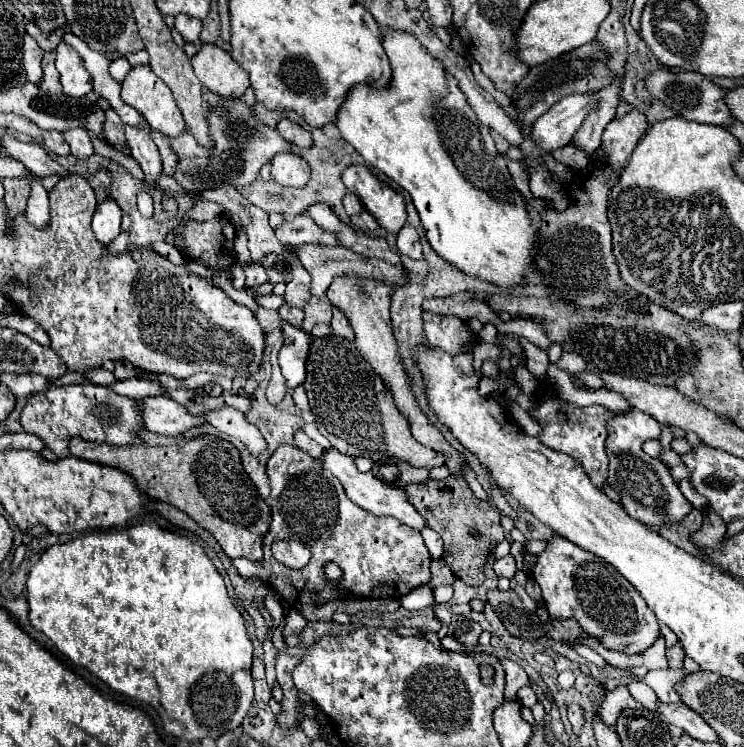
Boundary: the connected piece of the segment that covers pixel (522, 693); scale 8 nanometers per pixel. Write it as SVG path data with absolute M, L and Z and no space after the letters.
M520 688L520 690L518 690L518 700L520 700L520 704L524 704L524 706L528 706L528 708L532 708L532 706L538 702L536 692L534 692L532 688Z

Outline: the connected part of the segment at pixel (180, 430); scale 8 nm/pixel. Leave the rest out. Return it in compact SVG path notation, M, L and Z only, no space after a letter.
M166 396L156 398L142 398L142 410L144 410L144 426L152 432L164 434L164 436L182 436L184 432L202 426L202 416L192 416L186 406L174 402Z

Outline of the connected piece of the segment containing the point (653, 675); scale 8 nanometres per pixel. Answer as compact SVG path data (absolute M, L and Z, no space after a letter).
M666 668L666 670L650 670L646 676L644 676L644 682L656 692L656 696L662 700L662 702L680 702L680 696L676 692L676 684L684 682L684 676L686 672L684 670L672 670L672 668Z

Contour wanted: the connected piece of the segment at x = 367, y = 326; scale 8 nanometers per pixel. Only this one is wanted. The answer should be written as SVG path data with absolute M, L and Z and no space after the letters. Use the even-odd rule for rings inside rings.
M340 276L332 282L332 286L328 288L328 298L330 302L340 308L354 334L356 334L356 348L360 350L360 354L370 362L370 366L374 368L376 374L380 374L386 390L394 396L394 402L398 406L398 410L402 412L402 416L410 422L410 430L412 430L412 436L422 444L422 446L428 446L432 450L438 450L446 456L446 466L450 470L452 476L462 476L464 468L466 468L466 456L458 450L454 450L446 440L444 436L440 434L440 430L426 418L426 414L420 410L416 398L414 398L414 392L412 392L412 382L408 380L408 374L406 374L406 368L400 360L400 354L398 354L398 342L392 334L392 324L390 324L390 294L394 292L392 286L384 284L384 282L376 282L372 278L362 278L362 276Z

